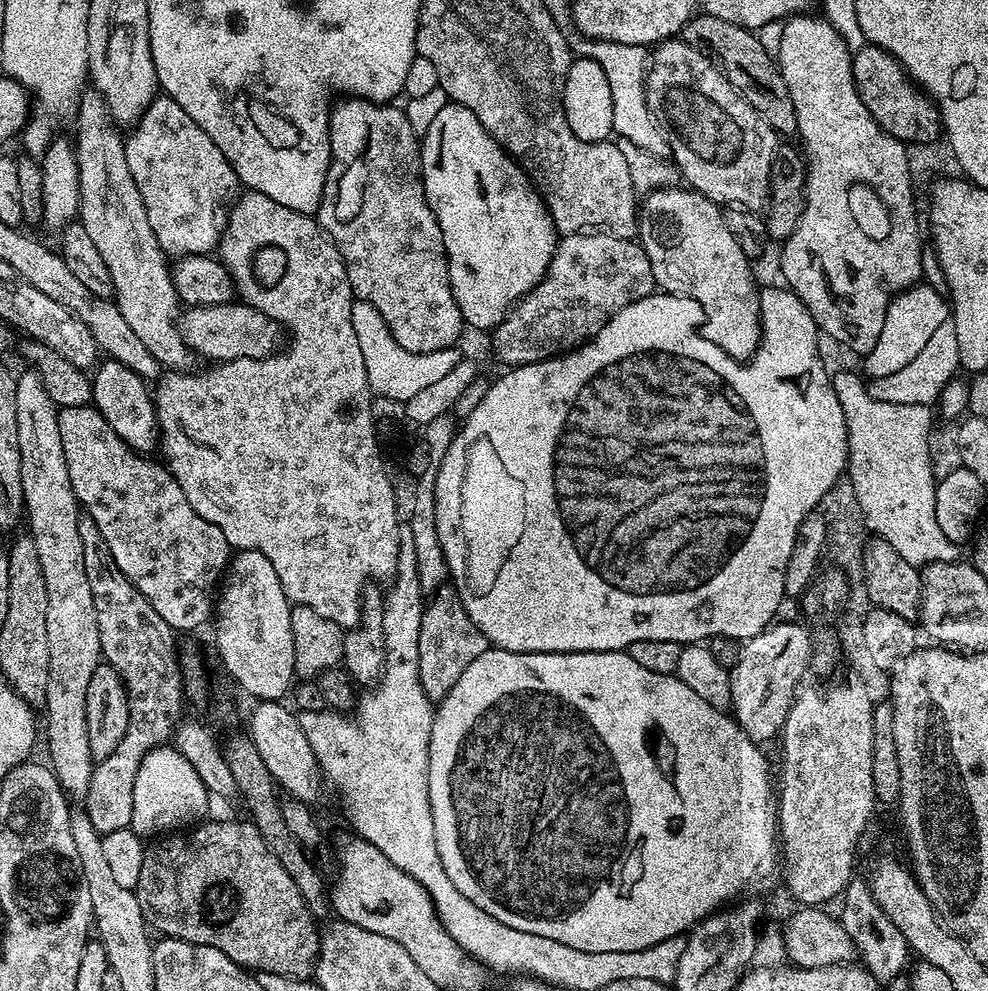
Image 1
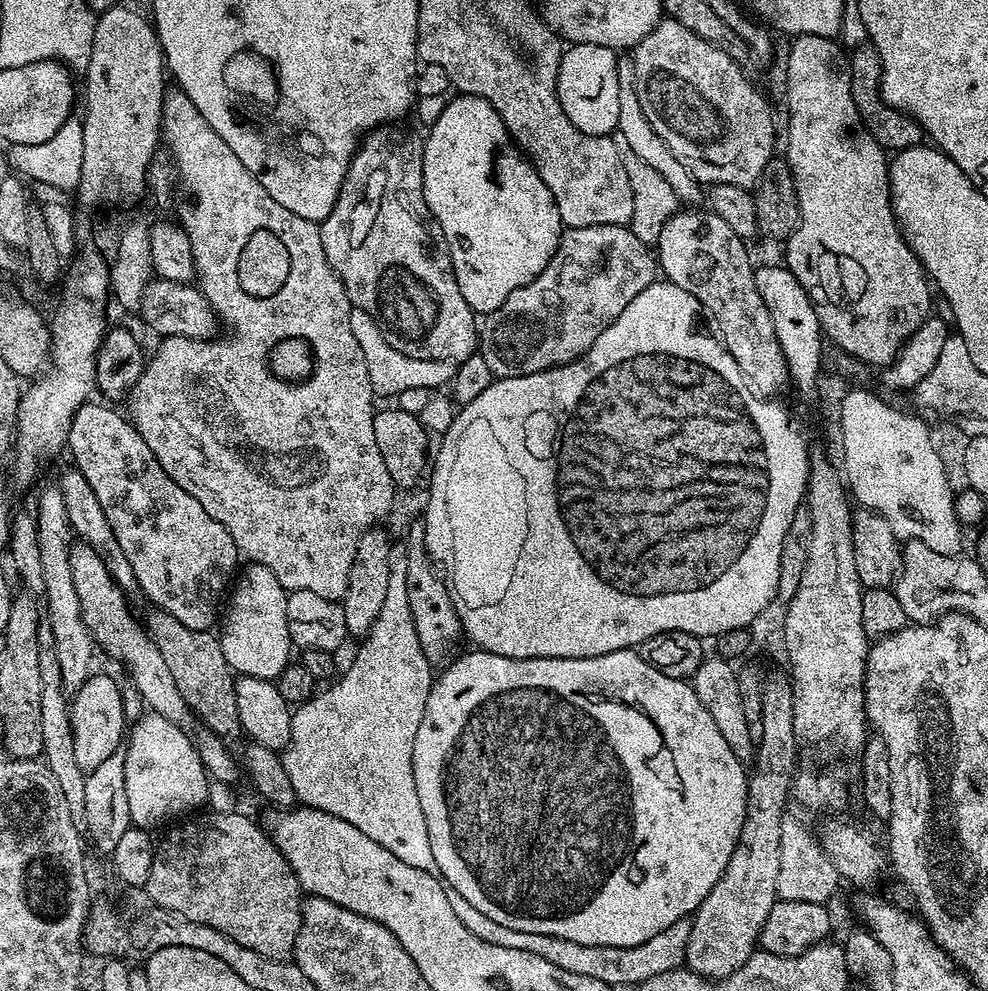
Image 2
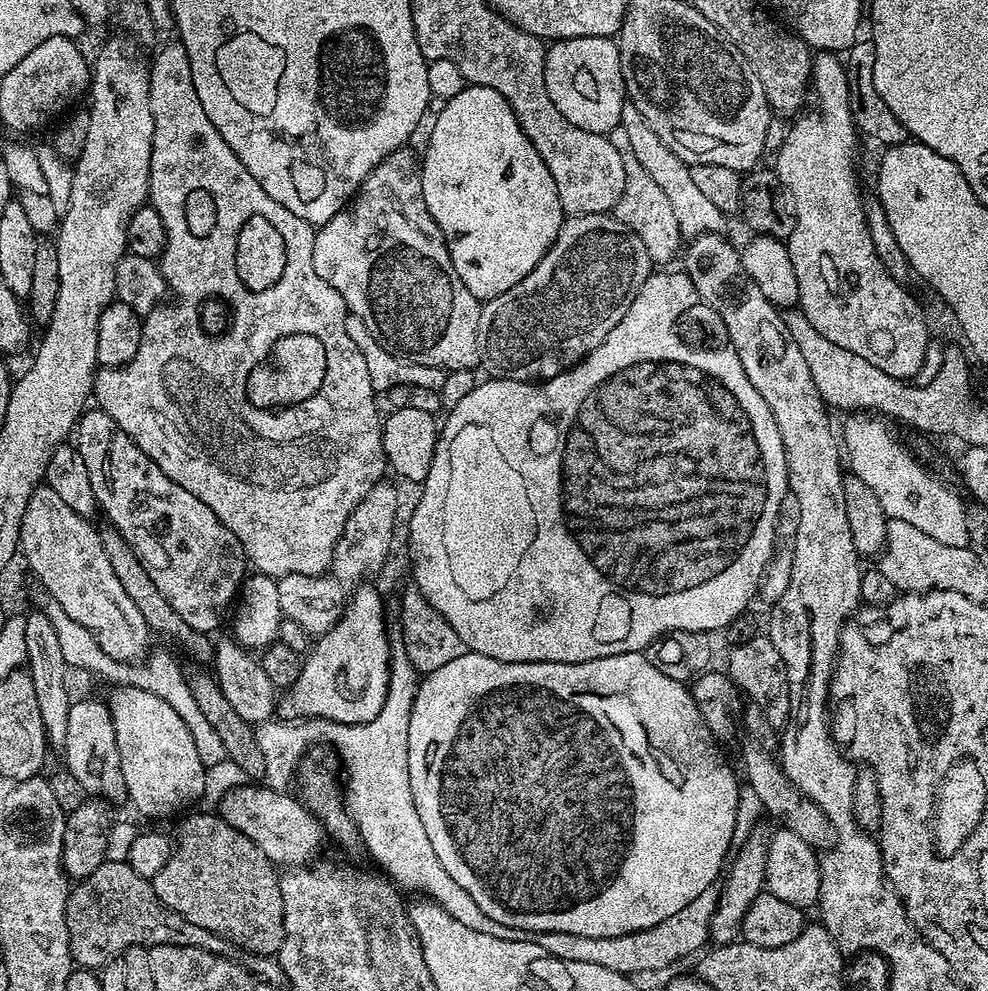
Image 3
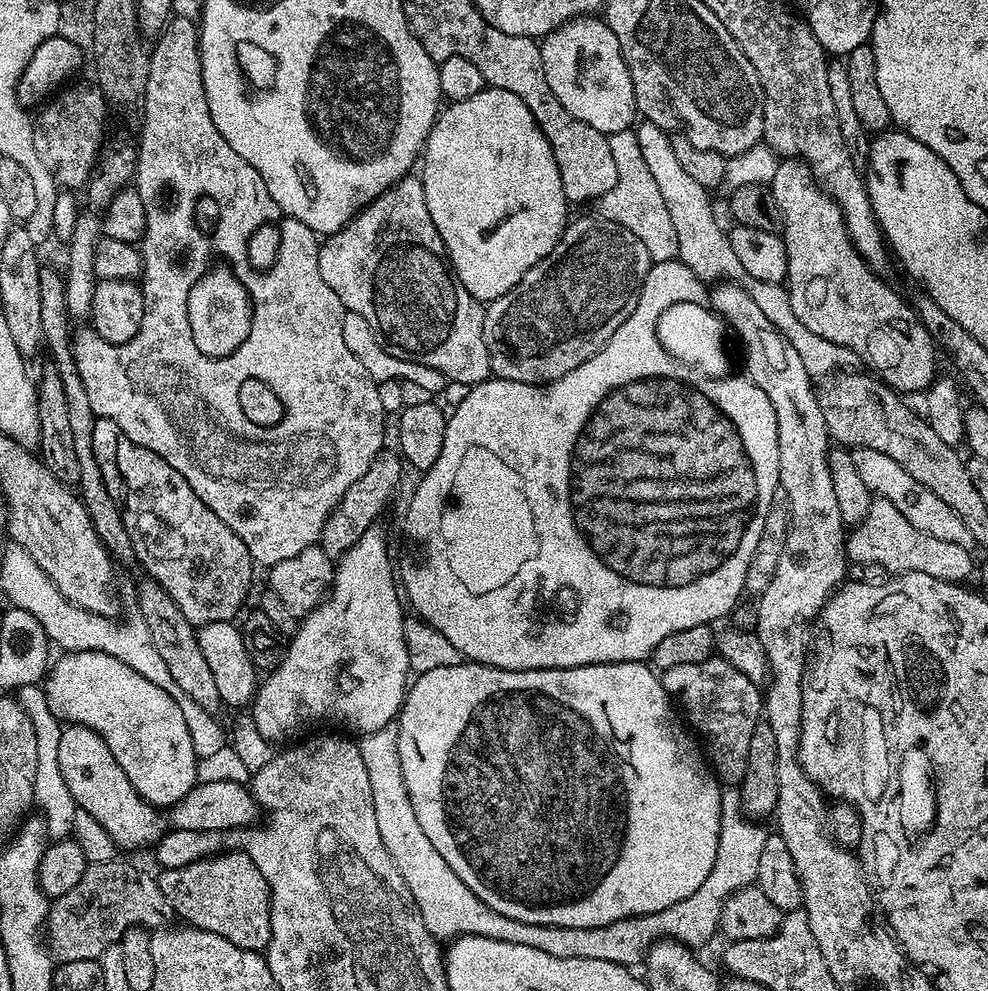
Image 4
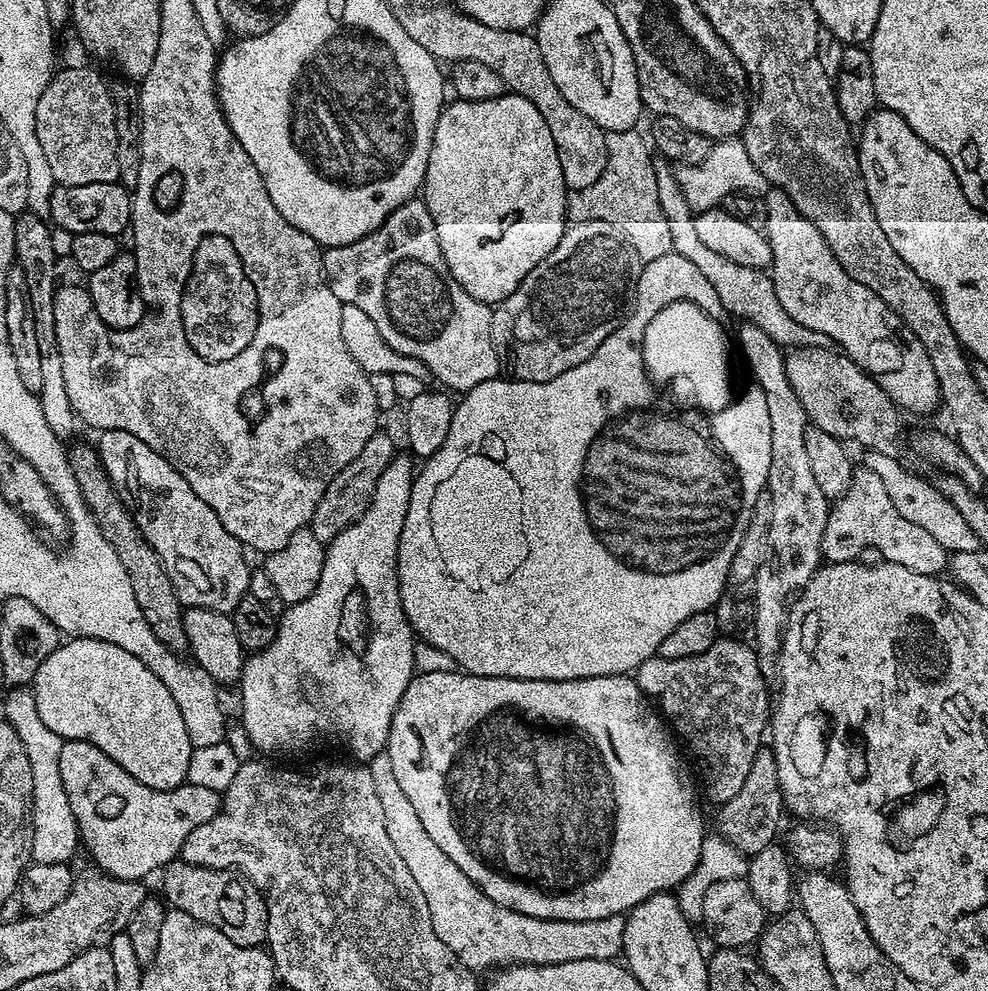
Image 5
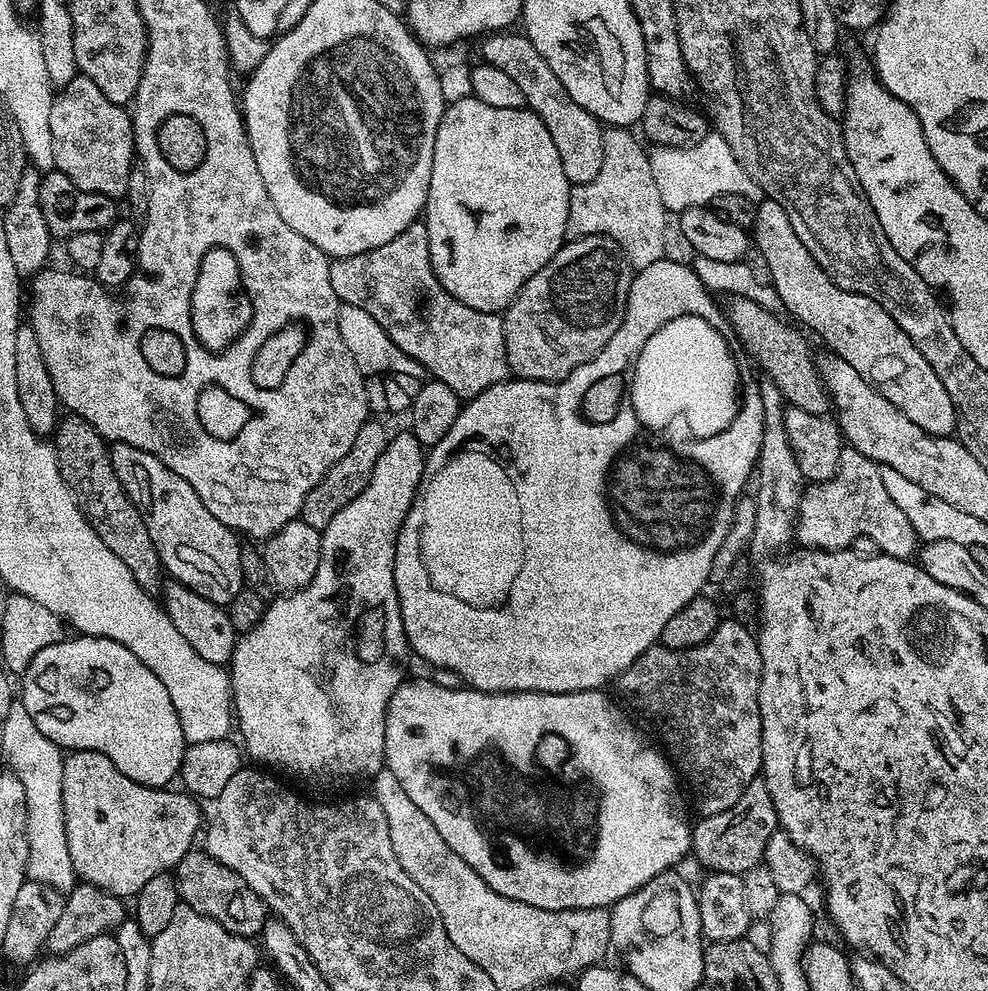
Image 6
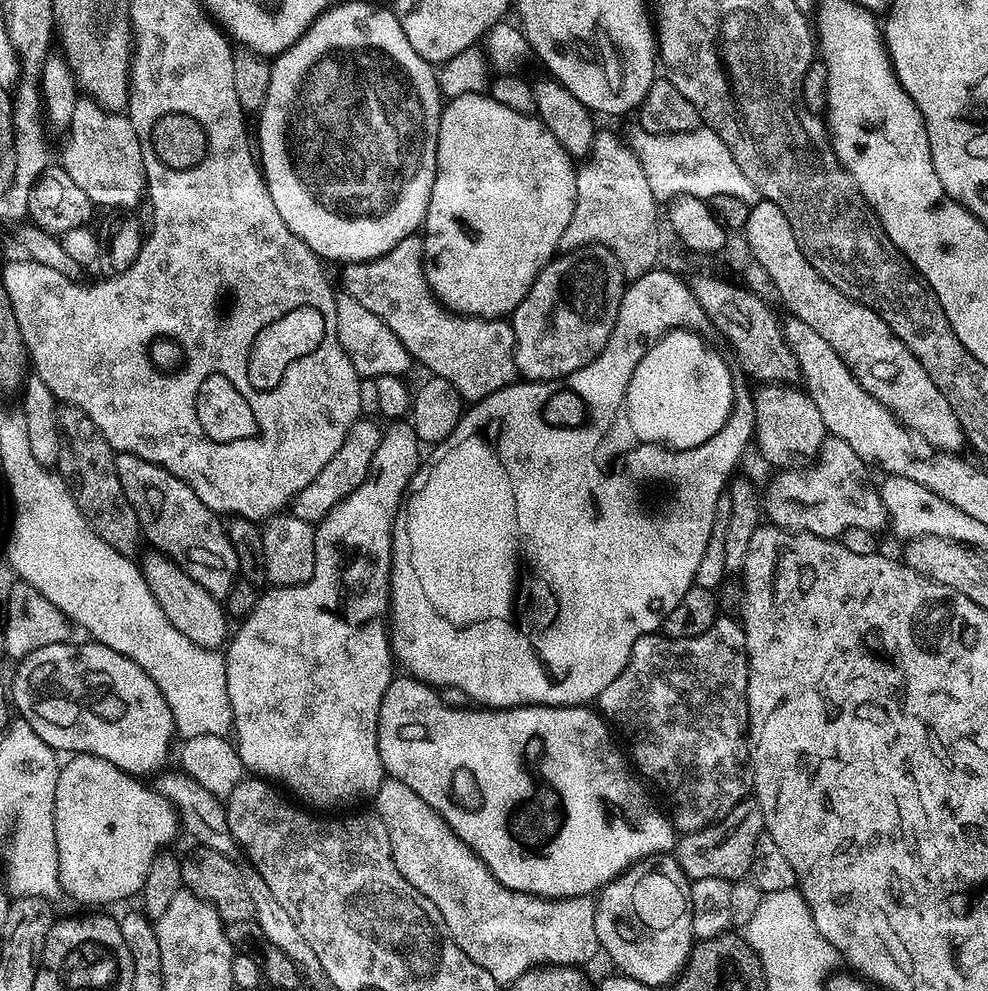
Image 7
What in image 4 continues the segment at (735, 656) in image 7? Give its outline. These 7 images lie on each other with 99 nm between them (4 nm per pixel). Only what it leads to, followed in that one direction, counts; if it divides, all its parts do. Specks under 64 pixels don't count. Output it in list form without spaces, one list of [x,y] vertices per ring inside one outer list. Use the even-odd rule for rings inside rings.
[[[719,658],[689,662],[686,666],[670,666],[663,669],[662,679],[668,695],[678,705],[694,732],[696,727],[695,735],[702,744],[704,739],[703,747],[715,775],[725,785],[739,785],[746,774],[746,758],[750,754],[754,726],[762,722],[764,696],[761,685],[752,682],[742,670],[730,666],[730,662]]]

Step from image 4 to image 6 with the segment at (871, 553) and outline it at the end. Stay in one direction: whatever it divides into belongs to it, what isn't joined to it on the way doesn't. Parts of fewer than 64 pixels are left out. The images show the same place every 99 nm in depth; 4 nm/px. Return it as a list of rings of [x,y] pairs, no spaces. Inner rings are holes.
[[[851,446],[841,447],[838,470],[834,478],[812,482],[804,489],[800,498],[800,511],[796,517],[794,536],[806,548],[824,548],[827,552],[851,549],[852,543],[860,536],[869,536],[878,542],[881,553],[899,560],[912,560],[918,552],[918,537],[914,526],[898,510],[898,505],[890,498],[886,485],[882,483],[881,465],[876,464],[866,454],[854,450]]]

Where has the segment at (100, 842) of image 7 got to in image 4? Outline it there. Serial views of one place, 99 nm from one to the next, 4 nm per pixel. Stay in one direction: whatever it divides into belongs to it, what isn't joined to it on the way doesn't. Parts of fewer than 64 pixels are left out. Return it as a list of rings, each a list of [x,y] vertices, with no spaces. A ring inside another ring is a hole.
[[[70,724],[64,728],[62,739],[58,742],[58,767],[62,770],[62,779],[65,780],[70,794],[74,798],[77,809],[84,812],[97,824],[104,828],[104,832],[120,848],[144,848],[155,845],[156,841],[161,840],[165,832],[172,828],[192,828],[196,832],[225,832],[234,828],[246,828],[257,823],[258,805],[256,799],[252,797],[251,791],[245,785],[238,782],[206,782],[205,784],[197,782],[178,803],[167,809],[166,815],[161,809],[155,808],[152,804],[147,804],[140,797],[138,790],[126,778],[126,770],[118,766],[118,758],[110,754],[110,746],[102,742],[102,738],[94,730],[90,730],[81,724]]]

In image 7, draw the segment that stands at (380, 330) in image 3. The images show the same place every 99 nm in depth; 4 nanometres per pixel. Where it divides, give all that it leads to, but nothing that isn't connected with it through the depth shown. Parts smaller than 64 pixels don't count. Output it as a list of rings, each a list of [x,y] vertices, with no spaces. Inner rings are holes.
[[[419,235],[407,236],[394,246],[385,256],[373,260],[357,260],[343,265],[344,284],[343,291],[349,292],[366,310],[371,310],[398,334],[402,346],[412,356],[417,365],[425,364],[432,376],[442,378],[458,390],[461,400],[475,402],[484,400],[490,394],[502,390],[506,386],[517,383],[516,370],[516,339],[511,323],[504,318],[485,318],[483,316],[461,316],[451,310],[446,310],[444,305],[436,299],[428,279],[424,277],[424,241]]]

